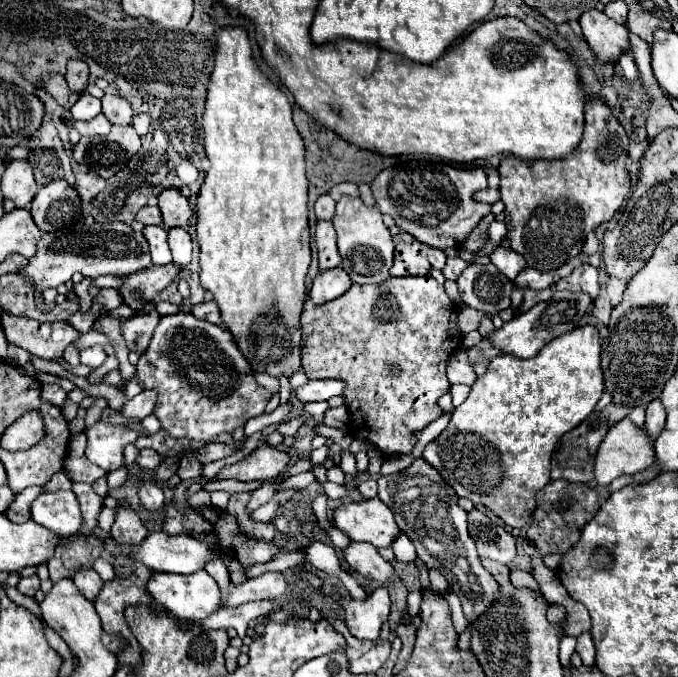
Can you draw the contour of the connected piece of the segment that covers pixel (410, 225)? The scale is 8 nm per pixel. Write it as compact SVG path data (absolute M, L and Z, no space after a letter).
M425 159L387 167L371 183L379 211L391 215L399 229L435 249L461 247L475 225L491 213L489 203L475 201L473 197L485 187L487 175L481 167L457 169L447 163L433 163Z

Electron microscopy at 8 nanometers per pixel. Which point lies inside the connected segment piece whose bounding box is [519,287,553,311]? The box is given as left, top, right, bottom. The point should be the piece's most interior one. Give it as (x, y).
(532, 297)

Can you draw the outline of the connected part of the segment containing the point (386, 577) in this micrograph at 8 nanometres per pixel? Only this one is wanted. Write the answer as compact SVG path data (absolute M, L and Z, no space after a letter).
M349 543L349 547L343 549L343 555L349 567L367 579L375 579L381 585L389 585L397 579L393 567L369 543Z

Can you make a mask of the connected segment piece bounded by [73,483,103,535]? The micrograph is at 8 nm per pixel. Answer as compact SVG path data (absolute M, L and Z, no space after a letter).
M73 483L73 493L77 495L79 503L81 503L81 517L83 517L83 525L81 525L81 535L91 535L97 527L97 517L101 511L101 497L91 489L91 485L87 483Z

